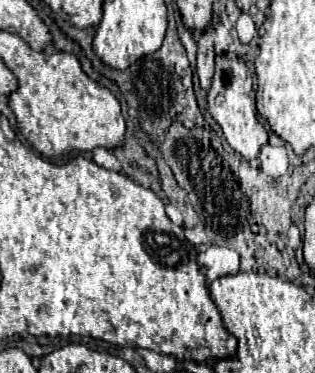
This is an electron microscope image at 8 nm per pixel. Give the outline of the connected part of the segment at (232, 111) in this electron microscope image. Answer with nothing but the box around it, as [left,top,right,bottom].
[208,55,268,159]

